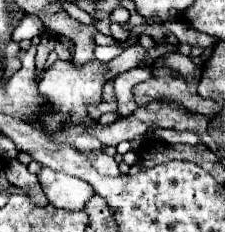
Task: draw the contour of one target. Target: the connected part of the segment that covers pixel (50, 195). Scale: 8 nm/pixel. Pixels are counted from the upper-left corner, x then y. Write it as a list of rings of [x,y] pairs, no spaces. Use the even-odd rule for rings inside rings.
[[[42,166],[42,170],[36,176],[38,182],[42,184],[48,202],[60,210],[68,210],[68,212],[82,210],[88,198],[94,194],[94,188],[88,182],[64,172],[50,170],[46,166]]]

